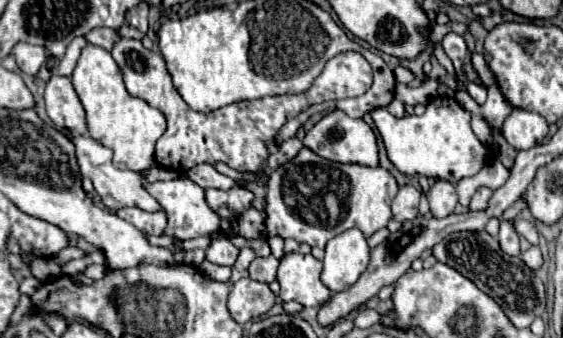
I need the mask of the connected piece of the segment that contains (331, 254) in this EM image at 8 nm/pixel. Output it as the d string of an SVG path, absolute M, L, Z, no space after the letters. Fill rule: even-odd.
M347 229L325 247L321 281L333 291L345 291L357 283L369 265L369 245L359 229Z

